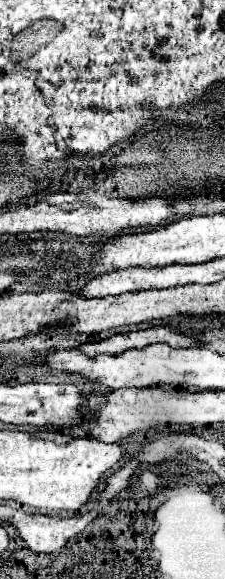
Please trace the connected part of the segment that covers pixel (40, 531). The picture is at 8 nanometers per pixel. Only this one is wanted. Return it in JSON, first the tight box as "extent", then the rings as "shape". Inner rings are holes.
{"extent":[18,513,92,553],"shape":[[[92,513],[82,517],[44,517],[44,515],[18,515],[22,523],[20,537],[24,539],[26,547],[34,553],[56,553],[60,551],[72,537],[84,531],[84,527],[90,523]]]}

